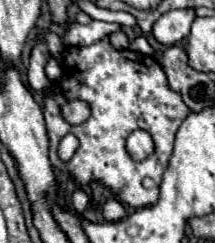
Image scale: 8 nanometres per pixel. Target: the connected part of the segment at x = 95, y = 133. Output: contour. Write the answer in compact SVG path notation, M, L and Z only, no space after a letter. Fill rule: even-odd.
M109 38L83 48L69 46L63 52L63 74L55 84L51 84L45 76L47 56L49 52L45 44L37 44L33 48L27 82L33 90L43 94L43 116L49 136L51 164L69 172L79 186L89 186L91 180L99 178L121 202L133 208L153 206L159 198L159 184L173 152L173 136L181 120L189 114L181 94L169 88L167 78L153 56L143 56L133 50L115 50L109 44ZM51 90L59 90L59 94L51 94ZM65 100L87 102L91 116L83 124L67 124L61 116L61 102ZM137 128L147 130L155 140L155 152L143 162L135 162L125 150L127 136ZM67 132L73 132L79 138L79 148L71 162L61 162L57 156L57 144ZM145 178L153 178L153 188L143 186Z

